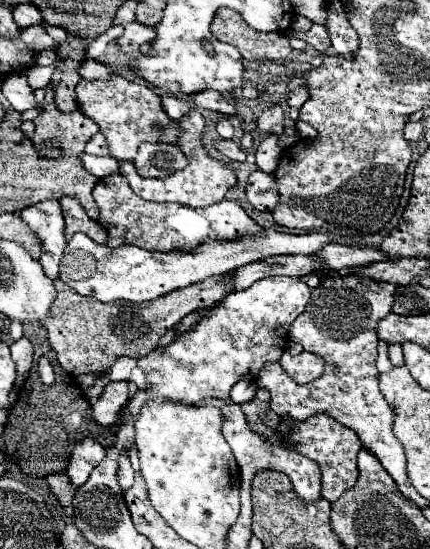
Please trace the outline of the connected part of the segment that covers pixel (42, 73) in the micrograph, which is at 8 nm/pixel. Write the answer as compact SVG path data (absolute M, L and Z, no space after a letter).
M57 57L49 67L41 67L41 65L33 65L33 69L27 69L27 79L29 79L29 85L33 89L37 87L47 87L49 81L53 79L55 71L57 71L57 65L63 63L63 57Z

